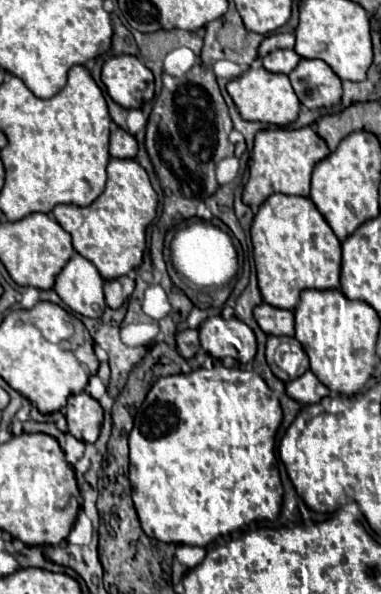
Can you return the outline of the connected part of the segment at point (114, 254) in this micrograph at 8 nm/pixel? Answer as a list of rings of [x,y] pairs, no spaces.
[[[111,159],[107,165],[107,187],[105,187],[105,191],[89,207],[57,205],[53,209],[53,217],[71,235],[73,249],[81,257],[91,261],[97,267],[99,275],[109,281],[109,279],[119,279],[119,277],[127,275],[129,271],[137,269],[143,263],[143,253],[147,247],[145,231],[147,231],[147,225],[155,219],[155,211],[157,211],[157,193],[153,191],[149,175],[145,173],[145,169],[135,159]]]

